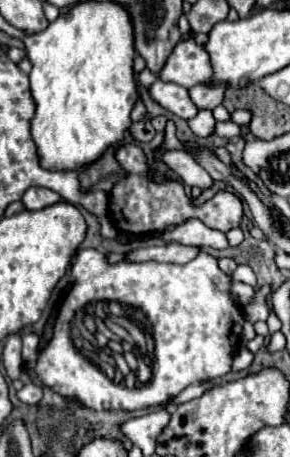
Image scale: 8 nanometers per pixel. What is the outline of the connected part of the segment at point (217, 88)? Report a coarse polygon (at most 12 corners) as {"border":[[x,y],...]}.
{"border":[[194,85],[190,97],[198,109],[222,103],[226,85]]}

